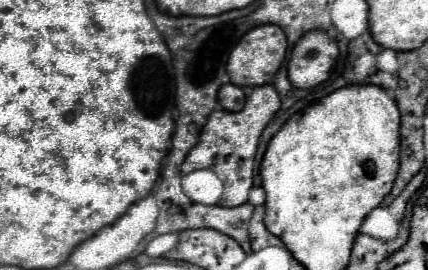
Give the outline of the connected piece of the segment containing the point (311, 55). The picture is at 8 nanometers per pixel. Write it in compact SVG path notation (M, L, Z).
M306 32L288 60L288 78L296 88L322 84L338 58L338 46L326 32Z

